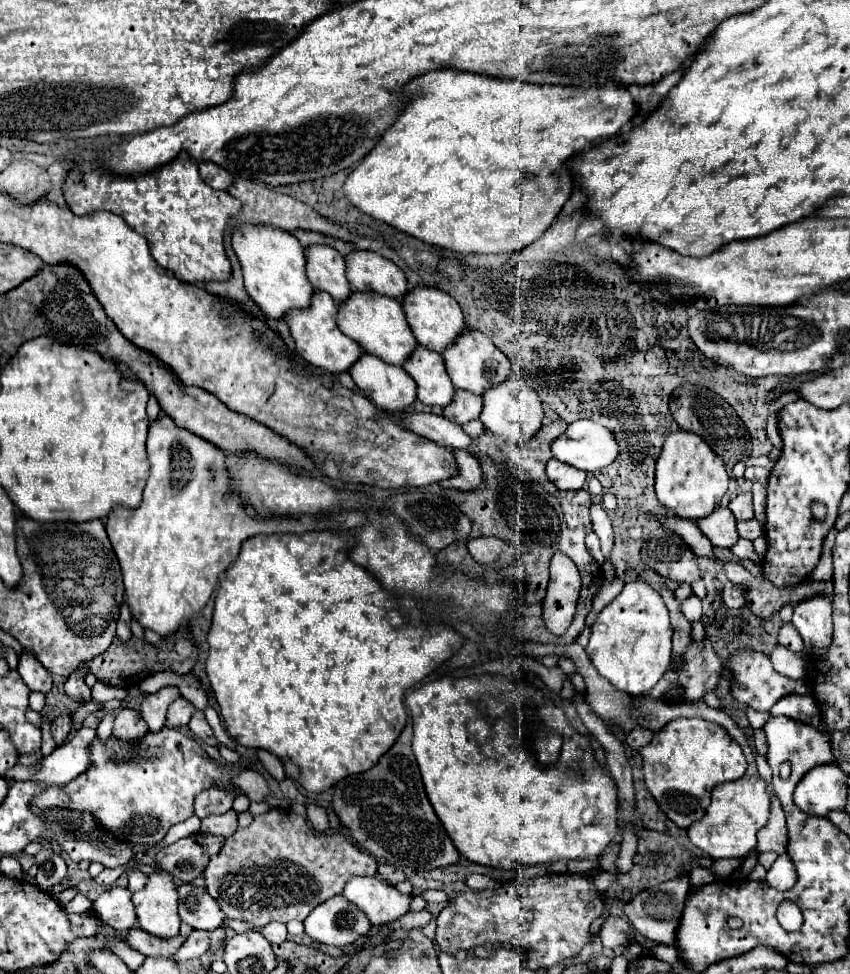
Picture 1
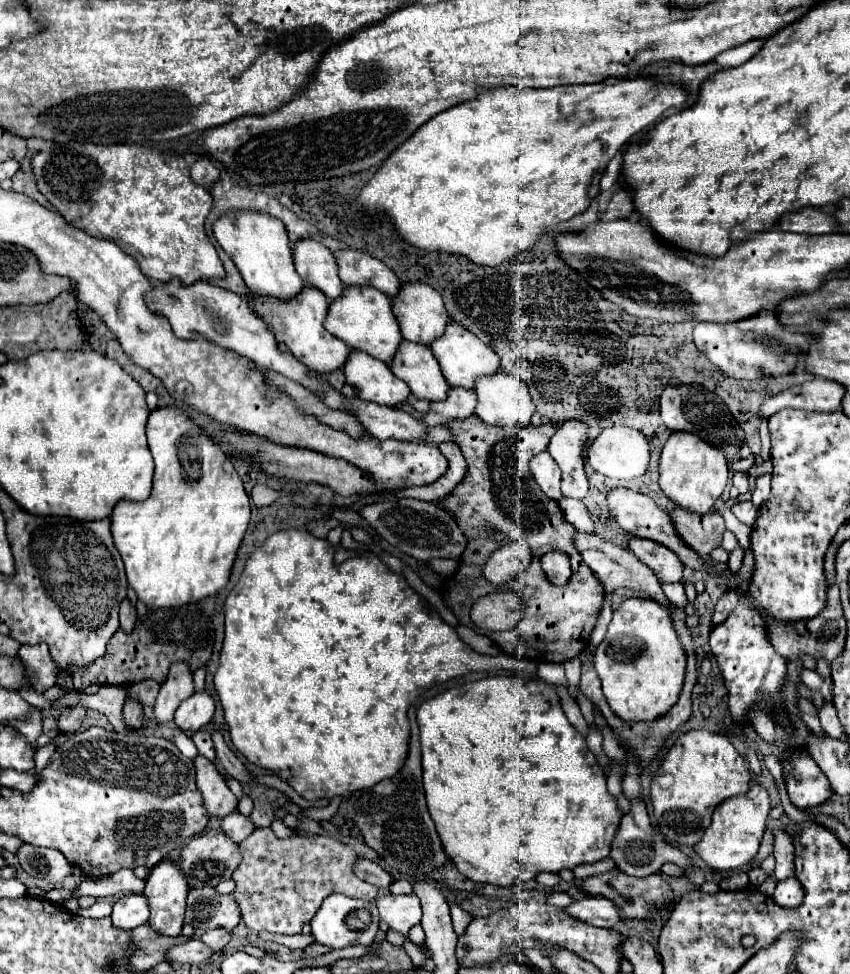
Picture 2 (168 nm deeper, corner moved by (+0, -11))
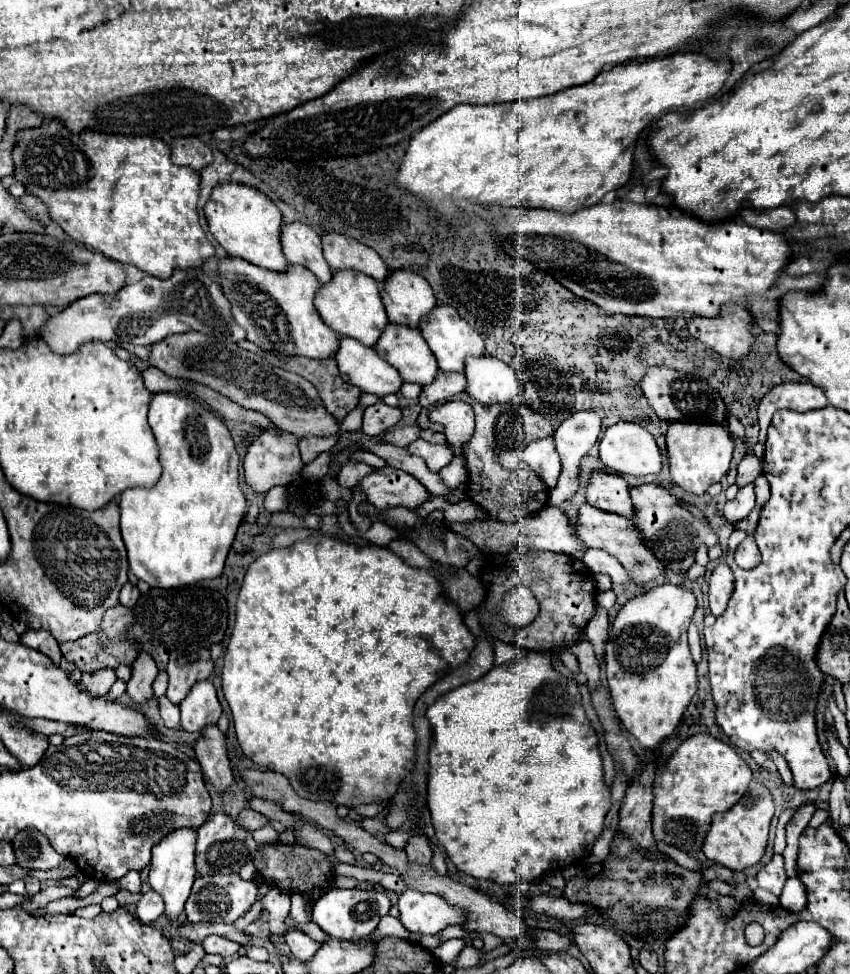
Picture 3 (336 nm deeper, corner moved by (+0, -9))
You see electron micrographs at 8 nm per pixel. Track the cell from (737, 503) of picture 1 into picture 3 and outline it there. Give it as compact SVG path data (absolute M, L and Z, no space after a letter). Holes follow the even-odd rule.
M749 483L738 490L738 496L732 502L726 502L724 516L728 522L736 524L742 518L746 518L752 508L754 508L754 484Z

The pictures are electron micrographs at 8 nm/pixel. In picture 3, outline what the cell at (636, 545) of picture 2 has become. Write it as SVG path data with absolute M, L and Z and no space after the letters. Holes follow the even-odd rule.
M582 504L578 508L578 518L576 518L574 528L576 528L574 534L584 544L584 548L600 548L600 550L612 554L624 566L624 570L628 572L630 580L636 586L642 586L644 588L646 584L654 582L656 576L660 576L664 572L662 562L642 544L642 538L640 538L638 530L624 516L598 510L598 508L590 506L590 504Z

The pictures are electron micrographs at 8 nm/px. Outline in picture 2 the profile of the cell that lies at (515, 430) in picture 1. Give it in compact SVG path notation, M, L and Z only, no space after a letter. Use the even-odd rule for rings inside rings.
M500 372L496 376L488 376L488 378L480 378L476 380L476 394L478 394L478 408L476 408L476 416L488 424L488 426L508 426L508 428L528 428L532 426L532 416L536 412L536 406L528 394L528 386L506 372Z

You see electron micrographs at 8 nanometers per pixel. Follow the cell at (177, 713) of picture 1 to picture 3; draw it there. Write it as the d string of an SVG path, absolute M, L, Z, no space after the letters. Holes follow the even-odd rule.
M210 680L196 682L184 702L180 702L180 714L180 728L186 732L200 732L208 724L216 724L222 714L222 706L214 684Z

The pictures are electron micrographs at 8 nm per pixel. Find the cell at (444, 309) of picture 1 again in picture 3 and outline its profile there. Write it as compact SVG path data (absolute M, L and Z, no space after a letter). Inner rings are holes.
M394 270L382 282L382 304L388 320L418 328L420 320L436 306L436 298L428 282L410 270Z

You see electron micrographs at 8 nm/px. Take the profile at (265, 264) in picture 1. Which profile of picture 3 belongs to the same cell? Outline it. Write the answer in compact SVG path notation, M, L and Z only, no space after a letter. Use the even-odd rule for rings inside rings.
M222 182L212 190L204 214L212 236L230 256L244 258L274 272L282 272L288 266L280 246L280 210L276 210L276 204L260 190L240 182Z

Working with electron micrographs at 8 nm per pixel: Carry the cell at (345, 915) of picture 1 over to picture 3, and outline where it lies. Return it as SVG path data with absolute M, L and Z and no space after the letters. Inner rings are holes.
M332 888L326 894L322 894L316 904L314 904L314 922L332 938L338 940L360 940L370 936L380 918L388 914L390 910L390 900L386 896L384 890L340 890L340 888Z

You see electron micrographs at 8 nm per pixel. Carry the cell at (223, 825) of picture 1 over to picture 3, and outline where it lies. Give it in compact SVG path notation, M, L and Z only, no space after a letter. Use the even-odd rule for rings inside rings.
M246 808L246 810L242 810L242 814L238 816L236 822L238 822L240 826L244 826L246 830L254 832L254 830L258 830L258 828L264 828L264 826L268 824L268 818L264 818L264 814L258 814L258 812Z

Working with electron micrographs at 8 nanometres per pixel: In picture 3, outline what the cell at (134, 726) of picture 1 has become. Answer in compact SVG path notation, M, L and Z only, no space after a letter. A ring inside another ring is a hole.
M140 654L136 658L136 662L132 662L132 678L128 680L128 696L132 698L134 704L142 704L146 700L150 700L152 694L152 682L158 674L156 662L150 654Z

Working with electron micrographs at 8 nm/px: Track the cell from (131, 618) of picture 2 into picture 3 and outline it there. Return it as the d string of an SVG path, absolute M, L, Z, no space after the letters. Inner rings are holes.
M126 582L126 584L122 586L122 590L120 590L120 602L122 602L124 606L134 606L138 598L140 598L140 590L138 590L134 584Z

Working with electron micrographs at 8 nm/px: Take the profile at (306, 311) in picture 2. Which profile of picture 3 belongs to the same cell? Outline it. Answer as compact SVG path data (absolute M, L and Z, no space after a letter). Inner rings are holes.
M228 256L218 262L216 282L232 304L234 320L246 330L246 340L262 350L308 358L328 358L338 350L338 334L324 324L314 306L314 294L320 282L304 266L288 264L284 272L272 272L242 258Z

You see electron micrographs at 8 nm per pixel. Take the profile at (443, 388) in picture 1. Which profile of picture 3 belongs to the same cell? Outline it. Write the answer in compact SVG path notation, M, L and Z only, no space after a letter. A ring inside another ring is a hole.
M388 322L382 336L374 344L374 350L392 364L404 382L416 382L426 386L438 372L434 354L430 352L420 330L404 324Z

